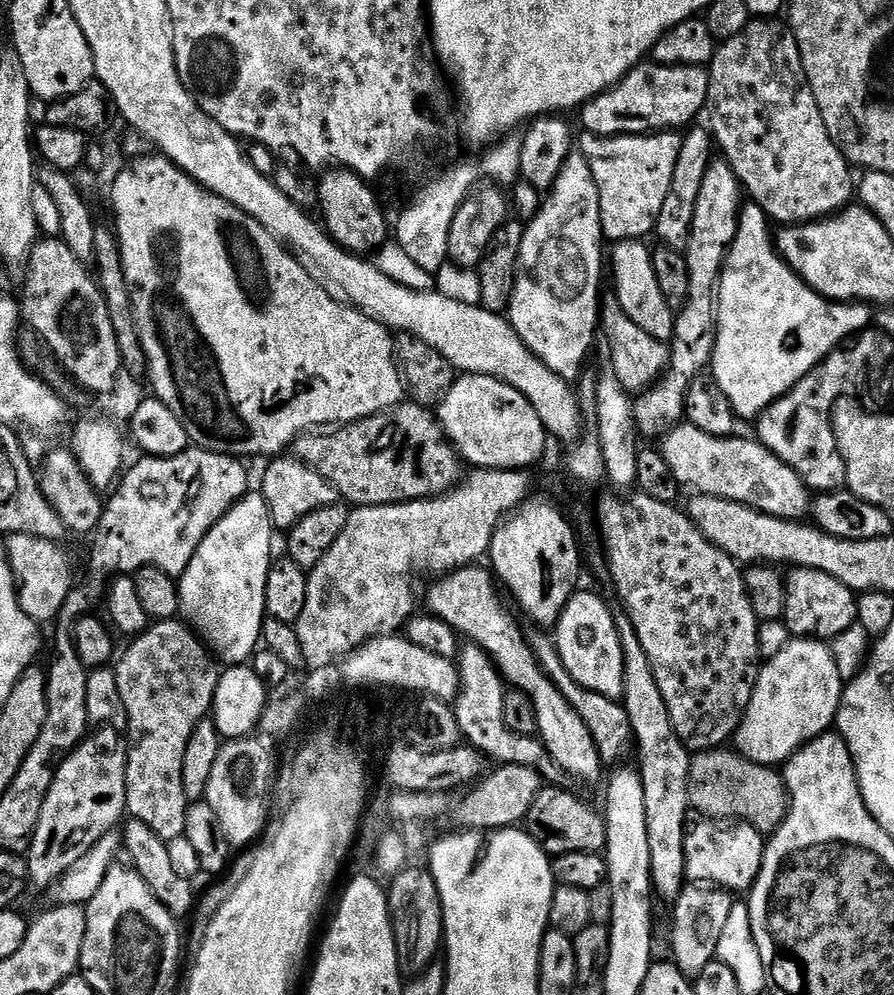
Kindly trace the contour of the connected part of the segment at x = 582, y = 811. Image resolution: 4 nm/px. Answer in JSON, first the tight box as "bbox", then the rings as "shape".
{"bbox":[526,786,606,857],"shape":[[[560,786],[541,787],[528,810],[526,831],[538,842],[549,857],[575,852],[603,853],[606,846],[606,822],[603,811],[591,808],[584,800],[579,800],[572,792]]]}

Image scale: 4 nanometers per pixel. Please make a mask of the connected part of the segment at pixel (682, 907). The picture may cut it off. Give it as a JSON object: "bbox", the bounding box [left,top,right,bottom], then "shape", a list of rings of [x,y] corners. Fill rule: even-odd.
{"bbox":[670,882,733,978],"shape":[[[711,882],[685,883],[683,890],[680,891],[680,897],[670,908],[670,912],[672,912],[672,956],[670,956],[670,960],[683,976],[694,978],[698,974],[702,974],[702,970],[706,970],[706,966],[710,966],[710,962],[716,959],[718,938],[722,938],[722,930],[726,926],[727,919],[730,918],[733,903],[733,893],[726,888]]]}

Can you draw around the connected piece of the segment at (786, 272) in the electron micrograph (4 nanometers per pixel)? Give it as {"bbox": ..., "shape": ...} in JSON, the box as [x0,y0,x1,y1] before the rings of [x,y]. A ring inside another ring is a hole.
{"bbox":[710,202,873,421],"shape":[[[748,202],[740,209],[740,225],[736,231],[734,242],[728,248],[728,256],[724,260],[724,268],[720,271],[720,283],[718,291],[715,293],[716,298],[716,349],[712,352],[712,362],[710,365],[710,374],[722,386],[722,394],[730,398],[730,406],[736,411],[737,417],[741,421],[755,421],[761,413],[765,412],[775,400],[780,396],[785,396],[793,386],[801,380],[804,375],[817,364],[821,364],[836,348],[841,347],[849,338],[865,331],[873,319],[873,309],[864,302],[833,302],[825,300],[808,284],[804,283],[790,265],[782,259],[776,250],[773,233],[768,233],[770,221],[768,215],[758,207],[758,205]]]}

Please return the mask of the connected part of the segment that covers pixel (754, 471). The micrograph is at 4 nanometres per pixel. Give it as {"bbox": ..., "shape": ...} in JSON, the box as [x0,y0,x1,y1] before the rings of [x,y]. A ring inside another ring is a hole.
{"bbox":[662,422,810,521],"shape":[[[681,422],[663,437],[662,451],[666,458],[666,466],[674,470],[674,478],[685,489],[696,488],[697,493],[706,496],[720,496],[723,500],[733,500],[777,516],[783,520],[803,521],[810,512],[810,489],[804,485],[802,478],[793,468],[786,466],[782,458],[769,450],[759,439],[739,440],[739,435],[711,436],[695,428],[693,424]]]}

